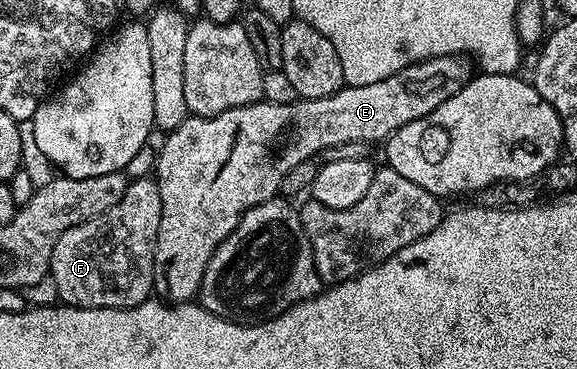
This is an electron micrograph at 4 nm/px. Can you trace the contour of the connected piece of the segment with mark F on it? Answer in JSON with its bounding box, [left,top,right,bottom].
[49,178,161,308]

